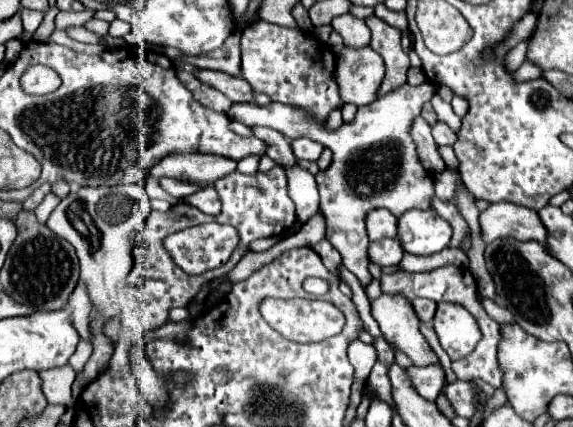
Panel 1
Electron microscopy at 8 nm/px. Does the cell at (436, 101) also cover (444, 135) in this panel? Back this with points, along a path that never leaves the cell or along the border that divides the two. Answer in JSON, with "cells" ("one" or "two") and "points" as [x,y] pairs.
{"cells":"two","points":[[439,121],[443,121],[443,123],[449,125],[449,127],[458,135]]}

